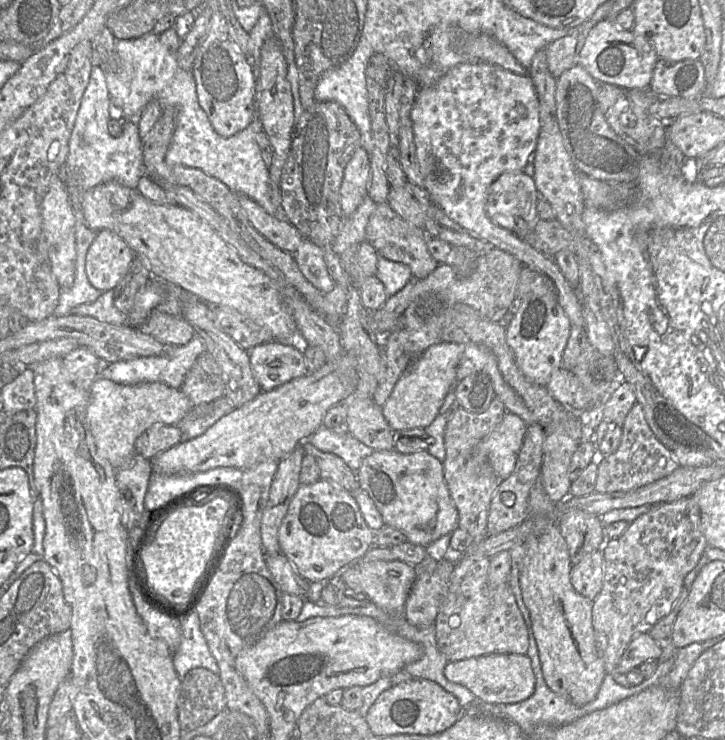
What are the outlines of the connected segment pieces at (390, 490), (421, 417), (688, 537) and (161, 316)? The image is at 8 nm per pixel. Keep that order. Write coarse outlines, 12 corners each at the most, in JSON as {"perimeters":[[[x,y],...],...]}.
{"perimeters":[[[374,451],[356,472],[386,526],[427,547],[457,527],[443,463]],[[434,344],[381,407],[393,430],[425,429],[456,379],[464,347]],[[694,497],[602,547],[607,674],[671,612],[707,546]],[[156,309],[141,328],[164,345],[183,346],[195,331],[181,315]]]}

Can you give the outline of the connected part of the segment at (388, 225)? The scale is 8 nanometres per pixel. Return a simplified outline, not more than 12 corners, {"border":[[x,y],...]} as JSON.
{"border":[[376,204],[365,238],[415,280],[437,267],[424,229]]}

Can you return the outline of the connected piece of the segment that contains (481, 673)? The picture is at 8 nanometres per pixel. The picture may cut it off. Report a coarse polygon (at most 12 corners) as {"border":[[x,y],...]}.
{"border":[[527,654],[448,662],[445,677],[480,702],[514,704],[535,691]]}

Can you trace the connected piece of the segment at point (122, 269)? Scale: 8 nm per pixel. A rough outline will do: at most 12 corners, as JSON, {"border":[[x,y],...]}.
{"border":[[110,230],[96,232],[85,271],[97,290],[113,290],[133,252]]}

